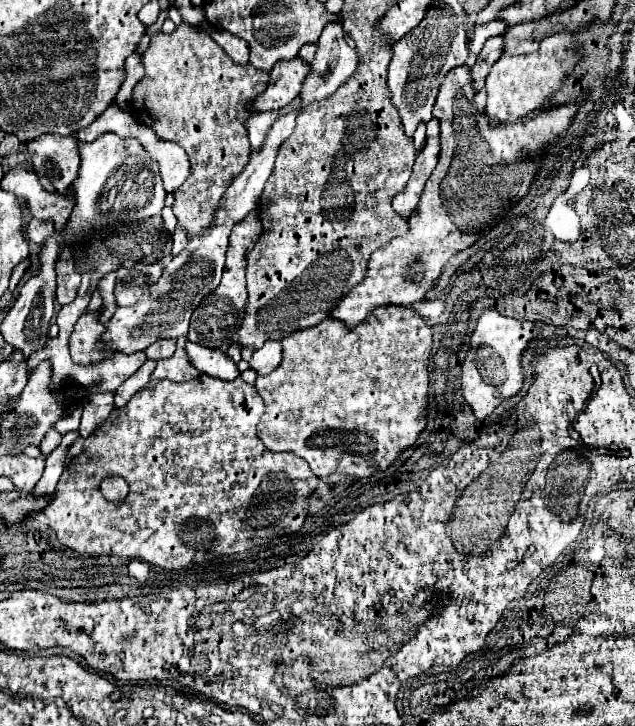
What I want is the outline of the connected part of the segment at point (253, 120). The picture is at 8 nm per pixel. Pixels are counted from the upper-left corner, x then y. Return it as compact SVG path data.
M296 98L292 104L288 104L284 110L280 110L280 112L276 112L276 114L254 114L254 116L250 116L250 118L244 122L244 126L246 126L246 130L248 130L250 146L252 146L252 148L260 146L260 142L264 140L264 134L268 134L268 130L270 130L270 126L272 126L272 122L274 122L278 116L286 114L288 110L298 108L298 104L300 104L300 98Z

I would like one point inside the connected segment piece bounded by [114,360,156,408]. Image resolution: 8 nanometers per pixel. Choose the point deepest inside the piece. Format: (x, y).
(140, 379)

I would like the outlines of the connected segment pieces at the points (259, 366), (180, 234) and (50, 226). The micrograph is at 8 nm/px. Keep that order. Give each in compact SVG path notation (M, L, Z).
M266 342L260 350L256 350L252 354L250 360L250 368L254 370L258 376L264 376L274 371L280 364L282 359L281 342Z
M178 226L172 238L174 238L174 246L172 246L172 252L174 252L174 256L176 256L176 254L178 254L180 250L184 250L184 246L188 244L188 234L186 234L186 230L182 230L182 226Z
M30 220L28 224L28 240L42 244L48 236L54 234L54 222L52 220Z

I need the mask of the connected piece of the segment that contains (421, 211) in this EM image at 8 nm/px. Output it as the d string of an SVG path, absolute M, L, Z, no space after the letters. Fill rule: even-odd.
M500 18L474 26L470 52L482 52L472 70L468 66L450 70L442 82L438 100L434 104L434 118L440 122L440 160L424 186L416 210L408 220L410 234L406 240L400 238L384 244L376 250L376 254L370 256L368 276L330 310L330 318L354 328L378 306L412 306L414 302L426 300L426 290L434 288L448 258L470 248L480 232L508 216L508 210L530 192L536 174L528 162L540 158L548 144L566 138L568 128L582 104L580 98L576 98L572 104L554 106L550 112L546 110L538 114L538 118L504 126L502 130L492 130L488 126L488 116L476 108L474 88L484 88L484 78L488 76L494 62L502 56L504 38L500 34L506 30L508 24Z

